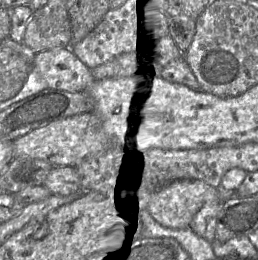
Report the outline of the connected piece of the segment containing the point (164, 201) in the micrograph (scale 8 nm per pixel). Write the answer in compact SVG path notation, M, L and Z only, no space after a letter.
M175 180L161 190L158 194L158 204L151 204L148 212L155 221L164 227L184 229L190 227L193 217L205 203L215 200L224 203L235 196L239 196L236 190L222 189L221 186L212 187L200 180Z

